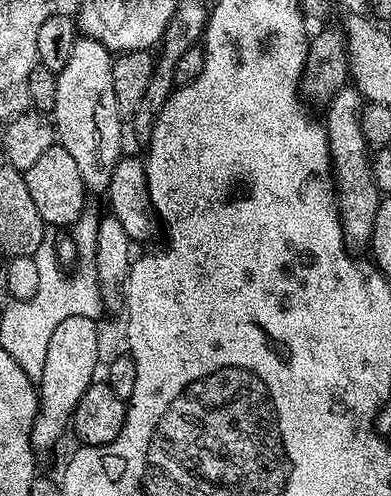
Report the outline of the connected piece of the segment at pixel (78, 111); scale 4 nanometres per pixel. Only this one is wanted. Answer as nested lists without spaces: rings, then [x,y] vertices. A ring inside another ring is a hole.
[[[77,37],[66,66],[57,73],[57,101],[52,121],[57,141],[73,155],[87,189],[105,191],[122,149],[122,117],[117,110],[113,55],[96,39]]]

